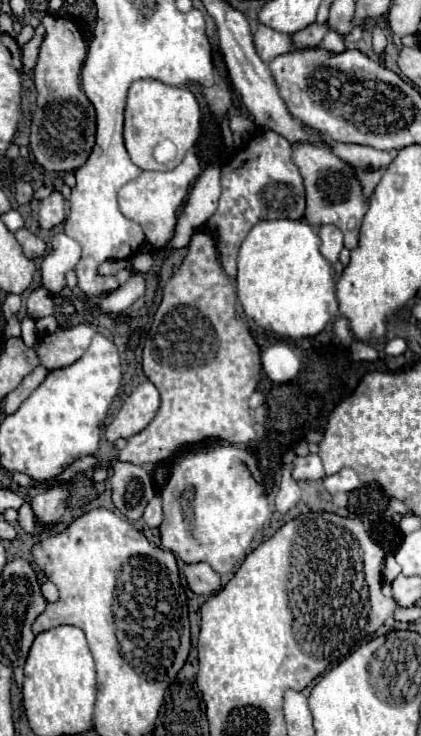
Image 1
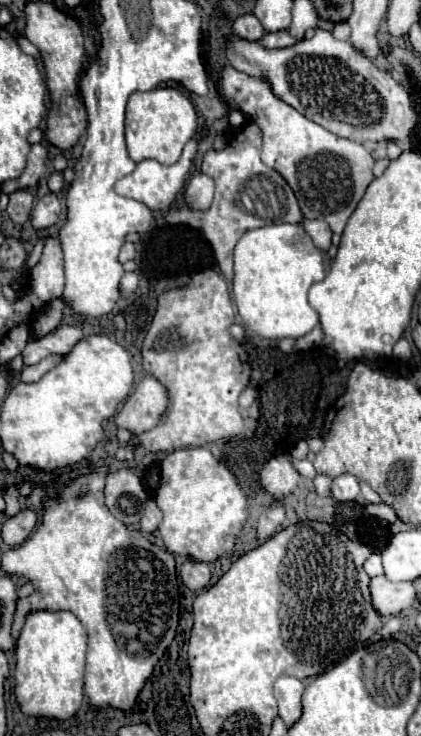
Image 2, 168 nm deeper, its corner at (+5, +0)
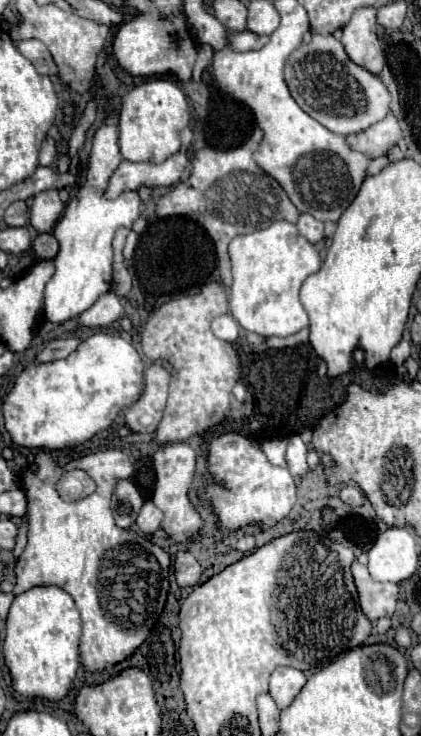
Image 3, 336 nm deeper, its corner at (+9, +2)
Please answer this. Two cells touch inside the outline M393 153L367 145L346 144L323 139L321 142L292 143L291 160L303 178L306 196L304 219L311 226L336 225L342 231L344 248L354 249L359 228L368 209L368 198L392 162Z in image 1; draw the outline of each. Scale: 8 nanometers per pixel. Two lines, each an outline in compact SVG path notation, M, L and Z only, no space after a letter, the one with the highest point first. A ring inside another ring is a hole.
M326 139L321 142L292 143L291 160L303 178L306 196L304 219L311 226L336 225L342 231L344 248L354 249L359 239L359 228L368 209L368 198L362 189L355 168L339 158Z
M326 139L339 158L354 166L366 198L371 198L373 190L392 162L393 153L374 149L367 145L346 144Z

